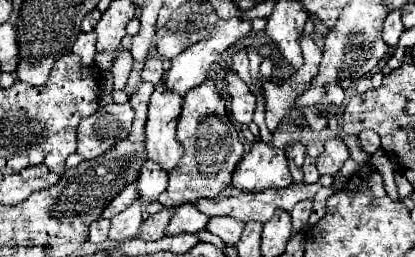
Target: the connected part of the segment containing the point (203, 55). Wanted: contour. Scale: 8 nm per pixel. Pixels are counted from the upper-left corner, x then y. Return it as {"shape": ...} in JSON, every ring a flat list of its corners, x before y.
{"shape":[[231,18,231,20,219,20,217,26,213,28,213,32,209,36,205,36,203,40,199,40,197,44,193,44,191,48,183,50,179,56,175,56,171,60,173,68,169,72,165,72,163,76,163,88,167,88,167,92,173,92,173,94,179,94,179,96,185,96,187,90,203,84,205,76,207,76,207,70,213,62,219,62,221,60,221,54,233,46,237,40,245,38,247,34,251,32,251,24,249,20,243,20,243,18]]}

